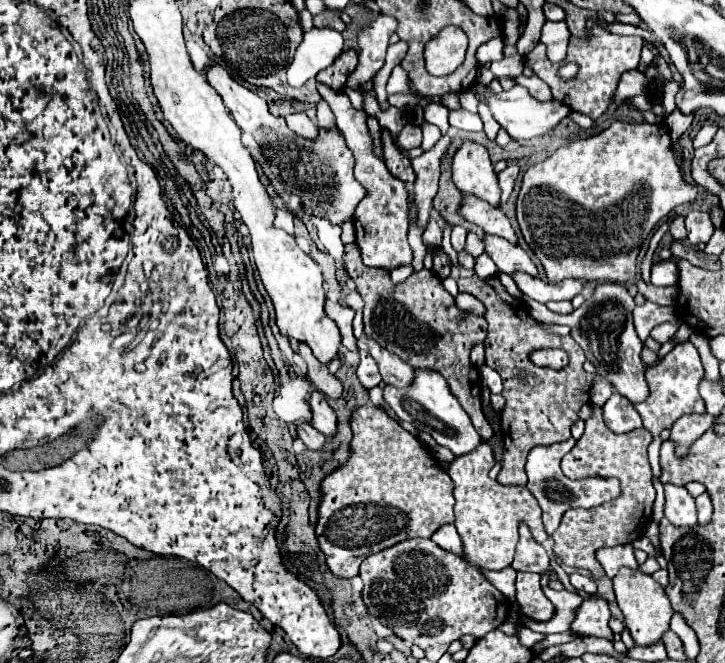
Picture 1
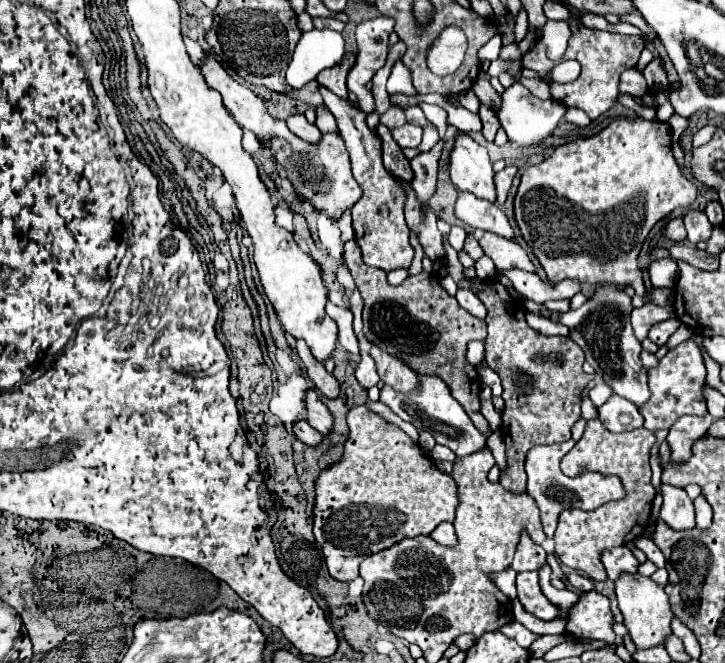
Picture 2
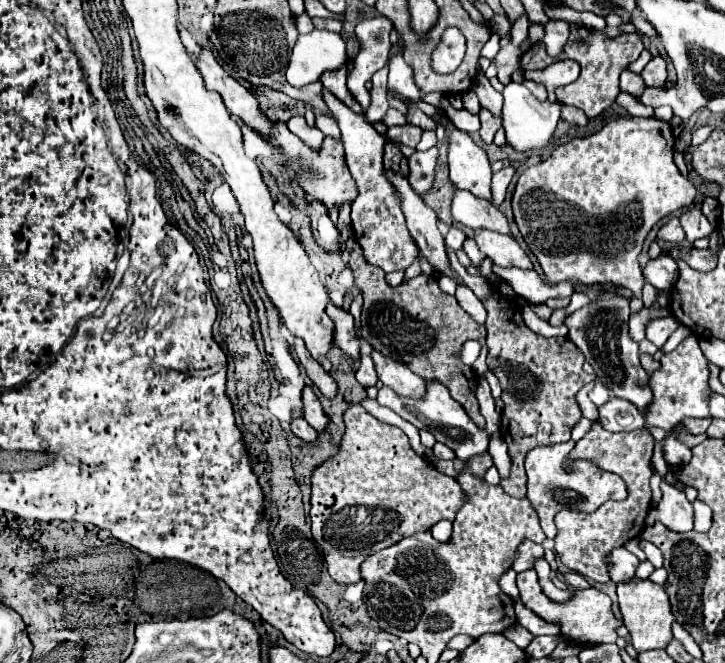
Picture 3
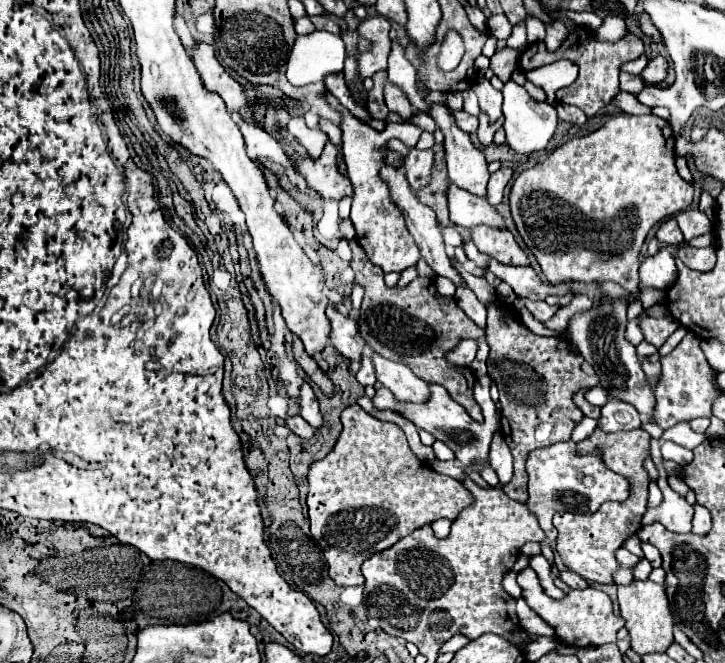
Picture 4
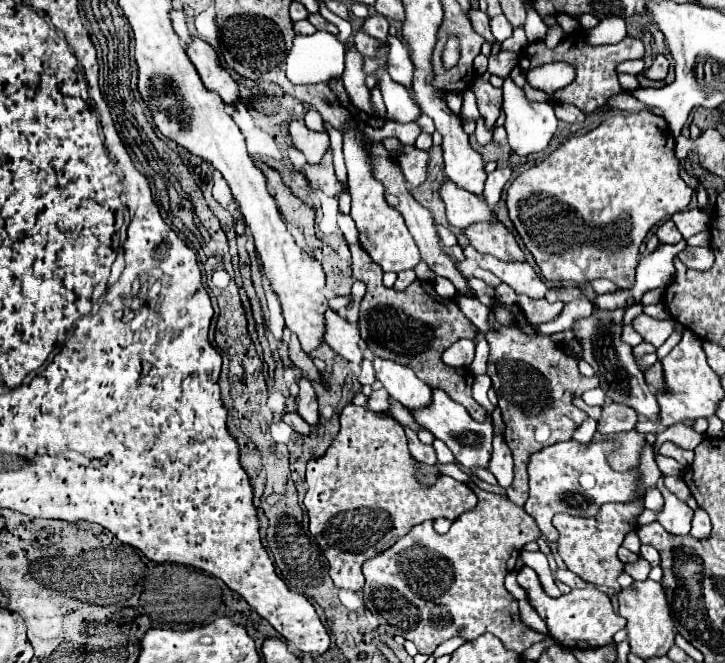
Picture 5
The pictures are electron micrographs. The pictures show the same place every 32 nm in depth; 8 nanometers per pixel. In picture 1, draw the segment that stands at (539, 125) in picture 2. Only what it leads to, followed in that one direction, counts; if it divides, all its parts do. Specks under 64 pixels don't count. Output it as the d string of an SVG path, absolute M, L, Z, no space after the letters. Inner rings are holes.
M516 84L512 90L508 90L508 92L500 92L500 94L486 92L486 94L482 94L482 96L486 96L486 98L484 98L484 104L490 108L490 114L496 118L496 122L498 122L502 128L506 128L508 134L510 134L514 140L518 140L518 142L526 142L526 140L532 140L532 138L536 138L536 136L544 136L544 134L552 132L554 126L556 126L562 118L570 116L570 112L572 112L572 108L568 108L568 106L564 106L562 102L556 102L556 100L552 100L552 102L548 102L548 104L546 104L546 102L536 102L536 100L532 100L530 94L528 94L528 90L524 90L524 88L518 86L518 84Z

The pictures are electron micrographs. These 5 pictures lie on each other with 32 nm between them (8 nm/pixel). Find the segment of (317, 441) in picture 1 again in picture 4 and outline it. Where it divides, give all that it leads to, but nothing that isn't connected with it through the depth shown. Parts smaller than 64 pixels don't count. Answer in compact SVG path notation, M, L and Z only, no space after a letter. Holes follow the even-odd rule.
M290 416L288 418L288 428L304 440L310 440L314 436L314 428L302 416Z

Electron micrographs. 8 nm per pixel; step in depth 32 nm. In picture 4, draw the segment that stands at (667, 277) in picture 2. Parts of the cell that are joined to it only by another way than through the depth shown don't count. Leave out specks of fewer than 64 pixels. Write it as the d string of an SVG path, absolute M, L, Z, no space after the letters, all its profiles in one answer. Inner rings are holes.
M680 246L660 248L660 252L656 256L648 256L640 264L640 288L652 286L658 290L668 290L668 286L672 286L676 282L678 270L676 270L672 252L678 248Z

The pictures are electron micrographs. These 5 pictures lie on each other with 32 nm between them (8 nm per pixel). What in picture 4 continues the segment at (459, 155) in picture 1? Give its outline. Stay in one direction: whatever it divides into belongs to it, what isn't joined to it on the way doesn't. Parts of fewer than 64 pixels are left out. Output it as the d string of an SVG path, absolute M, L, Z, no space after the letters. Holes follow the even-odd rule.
M430 104L430 116L446 136L444 144L450 182L476 196L486 196L490 172L484 152L476 148L470 136L456 126L450 110L444 104Z

